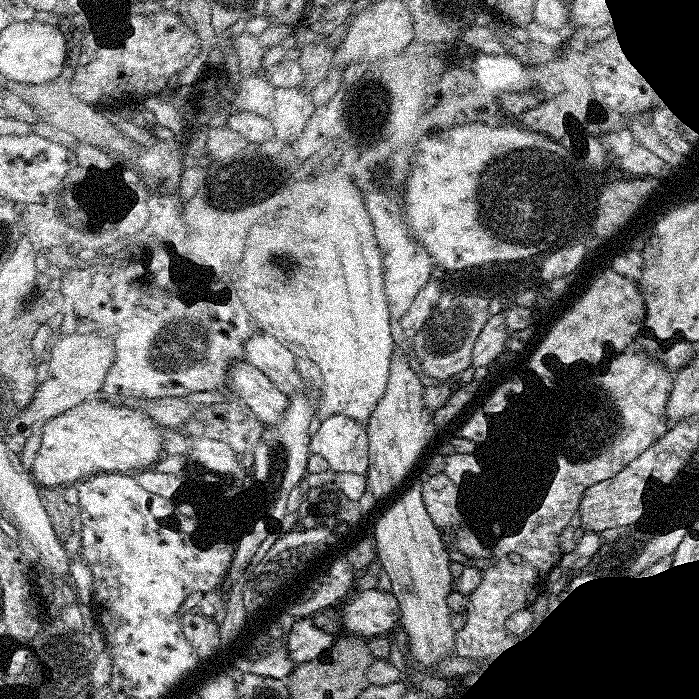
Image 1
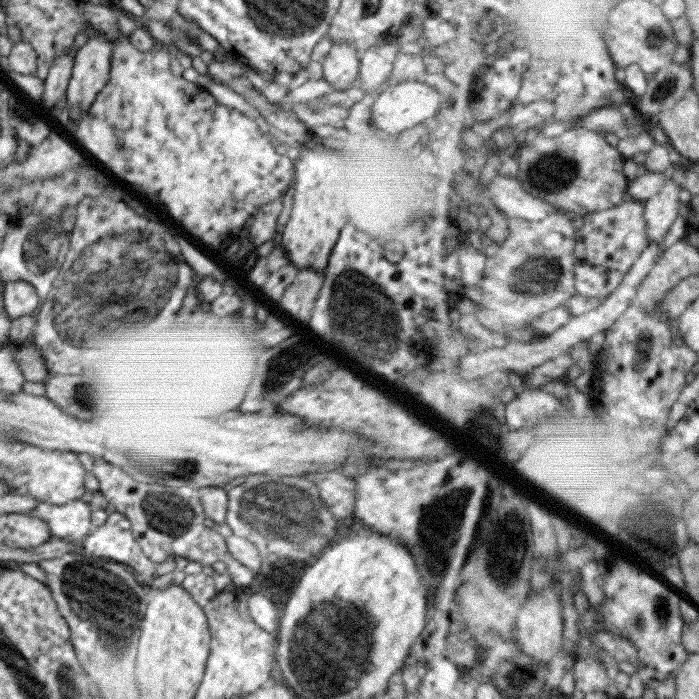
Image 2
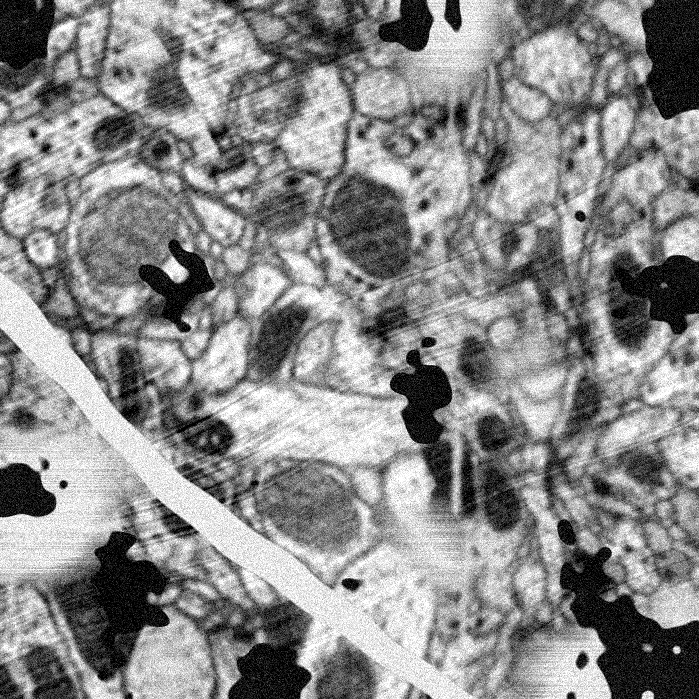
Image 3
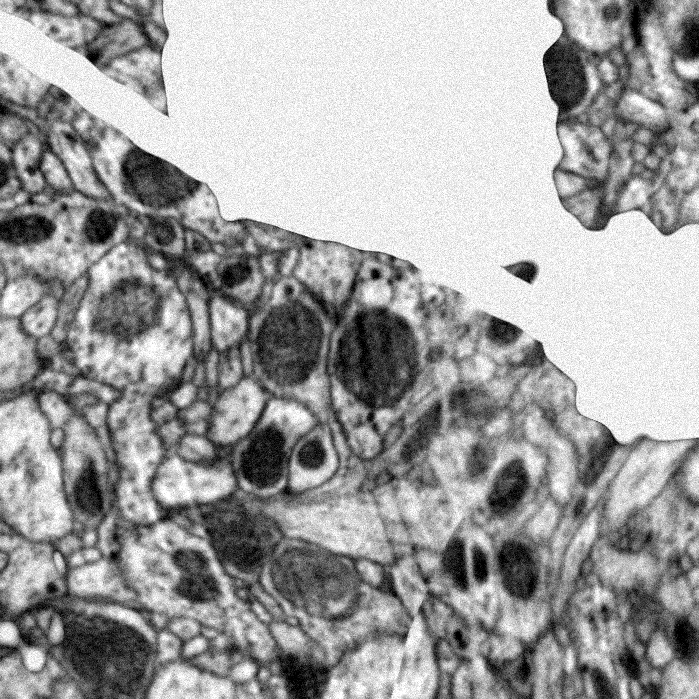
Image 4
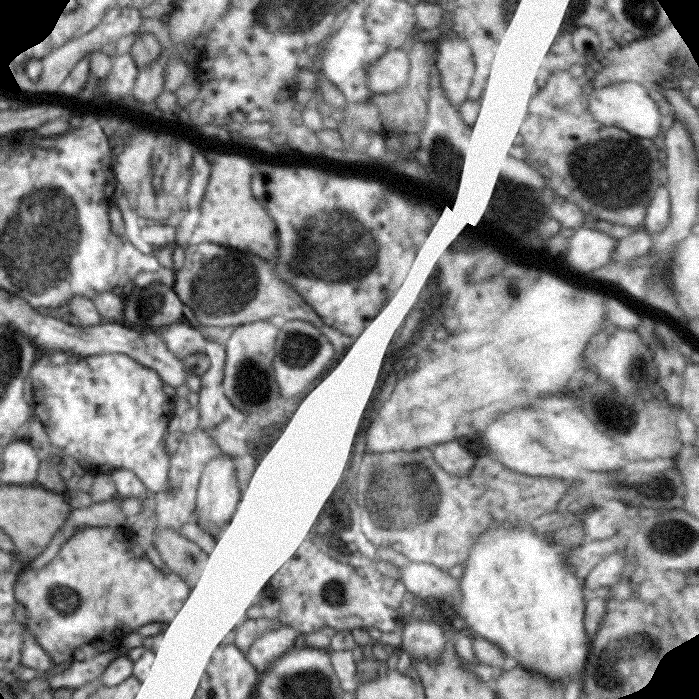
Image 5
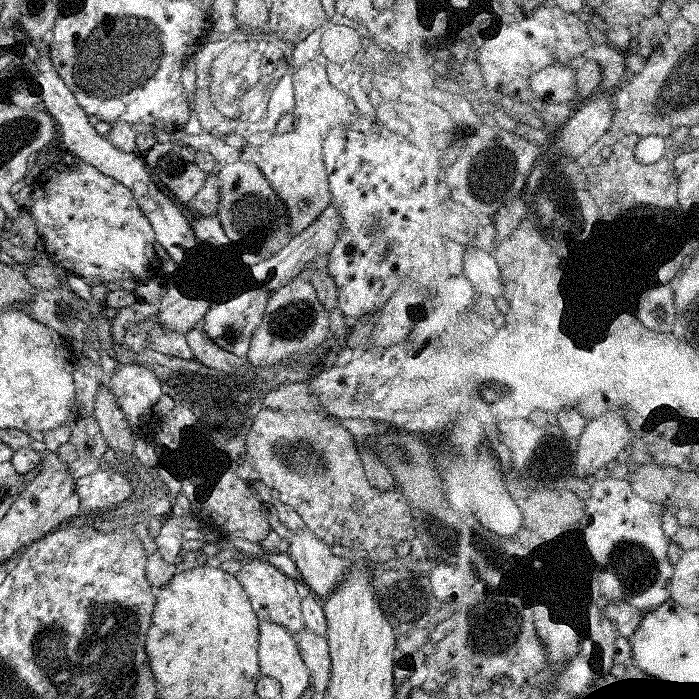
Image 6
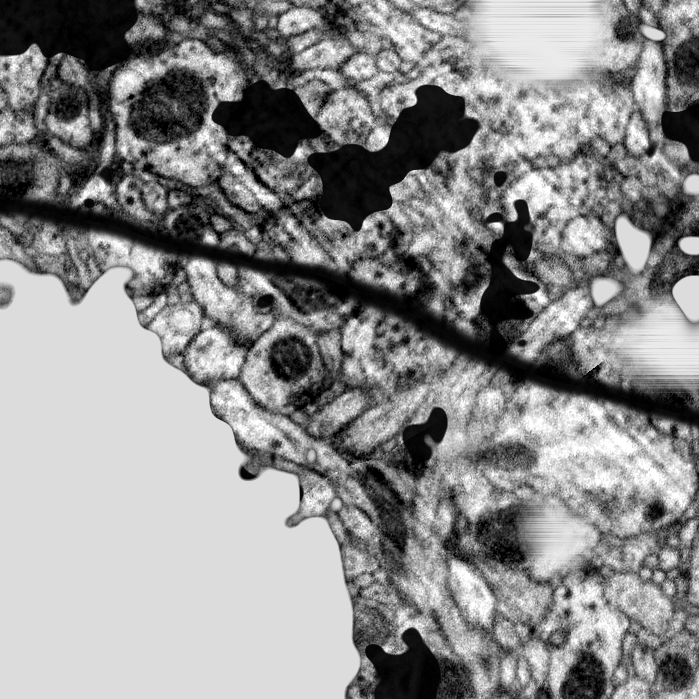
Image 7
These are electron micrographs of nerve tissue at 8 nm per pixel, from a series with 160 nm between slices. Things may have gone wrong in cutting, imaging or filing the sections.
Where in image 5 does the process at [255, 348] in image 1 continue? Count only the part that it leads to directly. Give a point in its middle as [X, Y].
[249, 380]

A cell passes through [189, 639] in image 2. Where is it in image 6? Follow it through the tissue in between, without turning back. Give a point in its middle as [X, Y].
[205, 644]

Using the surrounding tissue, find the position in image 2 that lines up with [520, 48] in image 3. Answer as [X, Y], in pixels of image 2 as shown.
[530, 163]

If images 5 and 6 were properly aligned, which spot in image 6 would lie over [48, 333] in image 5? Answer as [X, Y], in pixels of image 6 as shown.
[80, 127]

